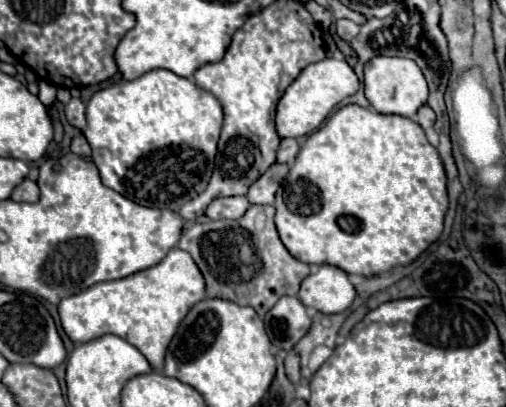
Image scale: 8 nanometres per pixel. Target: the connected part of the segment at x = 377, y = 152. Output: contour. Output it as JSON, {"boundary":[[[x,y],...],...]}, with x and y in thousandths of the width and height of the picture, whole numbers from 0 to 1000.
{"boundary":[[[680,258],[640,302],[640,312],[632,312],[605,342],[581,405],[573,410],[569,435],[557,445],[557,455],[545,474],[545,558],[549,558],[549,577],[561,597],[561,607],[585,636],[593,636],[609,651],[640,651],[640,646],[664,651],[664,656],[680,661],[684,671],[731,681],[731,676],[747,676],[747,671],[771,666],[791,651],[810,651],[818,636],[826,636],[826,627],[838,622],[874,577],[881,514],[885,514],[885,474],[881,474],[877,405],[874,405],[866,371],[846,351],[838,317],[826,302],[818,302],[814,292],[802,292],[791,283],[755,283],[735,268],[719,268],[711,258]]]}

